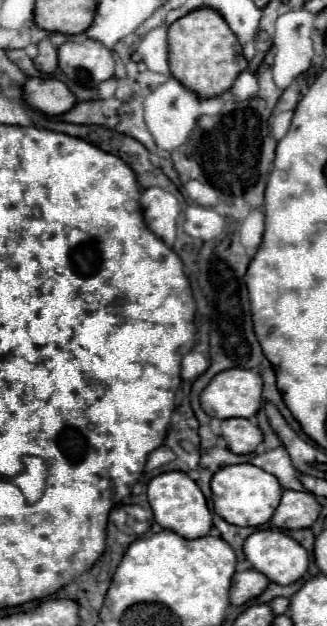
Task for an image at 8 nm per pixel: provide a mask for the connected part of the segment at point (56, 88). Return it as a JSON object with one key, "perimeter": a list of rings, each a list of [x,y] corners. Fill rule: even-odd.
{"perimeter":[[[28,78],[24,84],[24,100],[30,108],[40,110],[48,116],[58,116],[76,104],[72,92],[54,78]]]}

